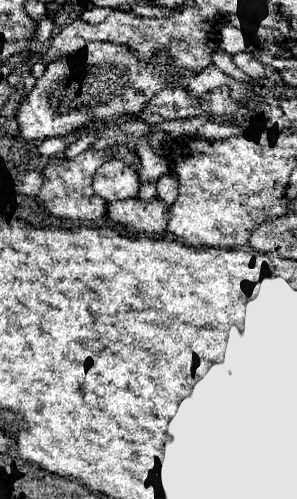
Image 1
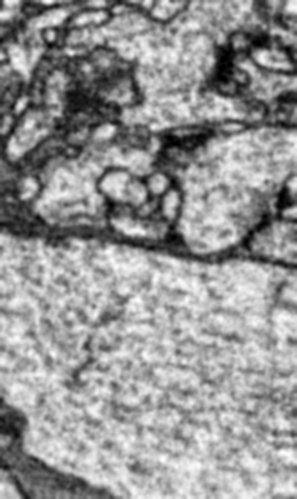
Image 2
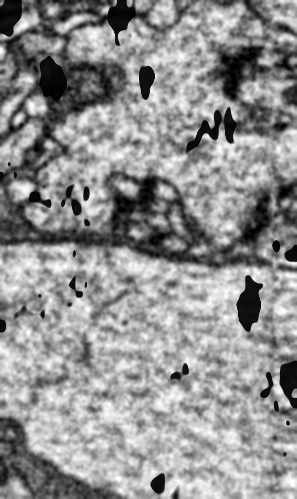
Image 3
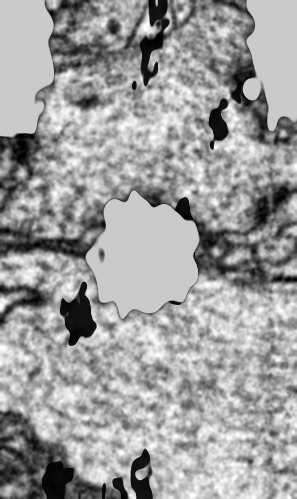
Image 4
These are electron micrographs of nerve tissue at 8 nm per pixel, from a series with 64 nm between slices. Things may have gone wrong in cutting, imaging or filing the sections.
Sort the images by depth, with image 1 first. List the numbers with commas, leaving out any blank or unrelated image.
1, 2, 3, 4

